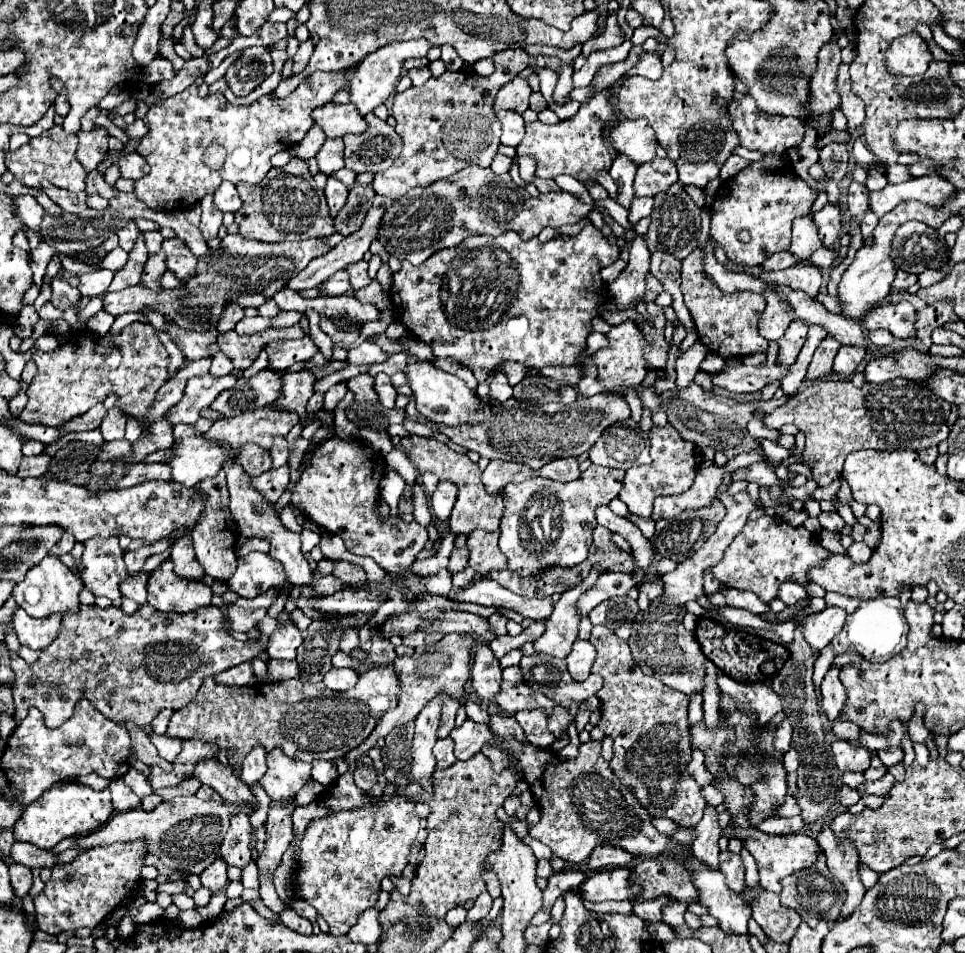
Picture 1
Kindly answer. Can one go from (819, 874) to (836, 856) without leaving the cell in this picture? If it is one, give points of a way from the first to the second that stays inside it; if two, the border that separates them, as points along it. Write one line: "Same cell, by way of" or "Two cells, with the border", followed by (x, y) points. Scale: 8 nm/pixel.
Two cells, with the border (822, 851), (831, 874), (836, 879), (839, 879), (839, 882), (843, 883), (844, 893), (846, 893), (843, 906)

